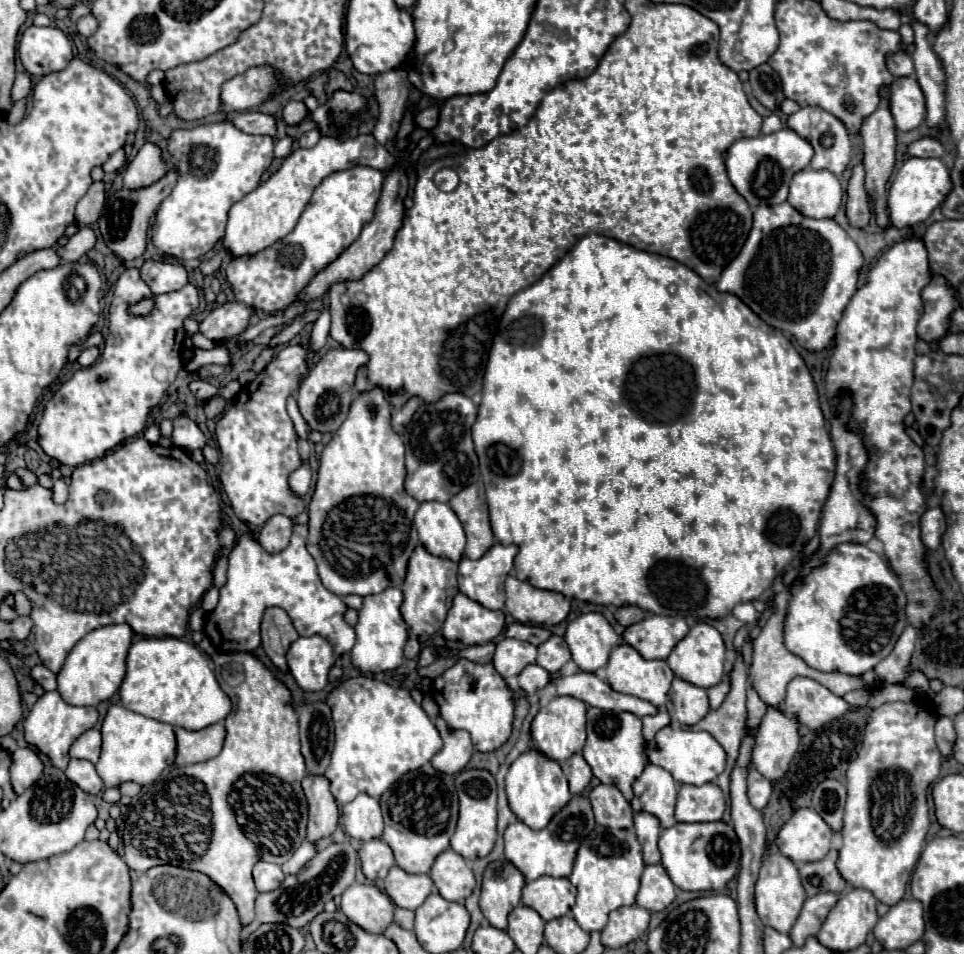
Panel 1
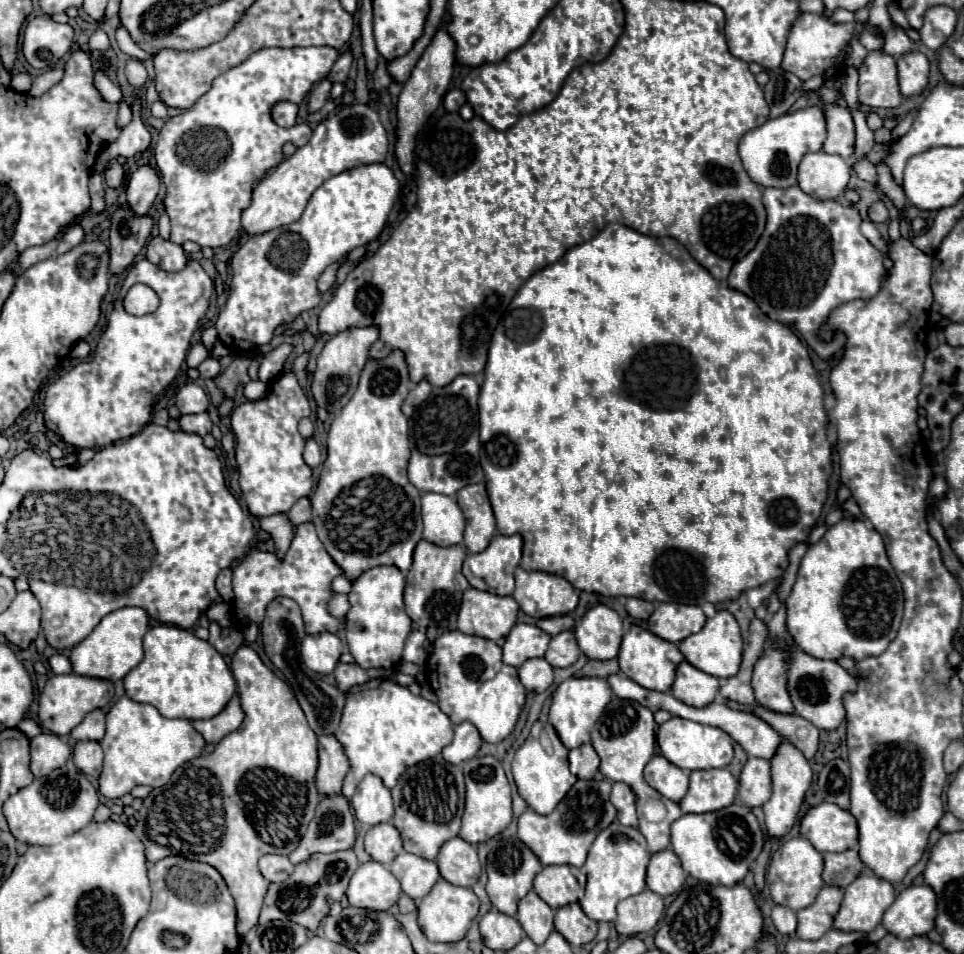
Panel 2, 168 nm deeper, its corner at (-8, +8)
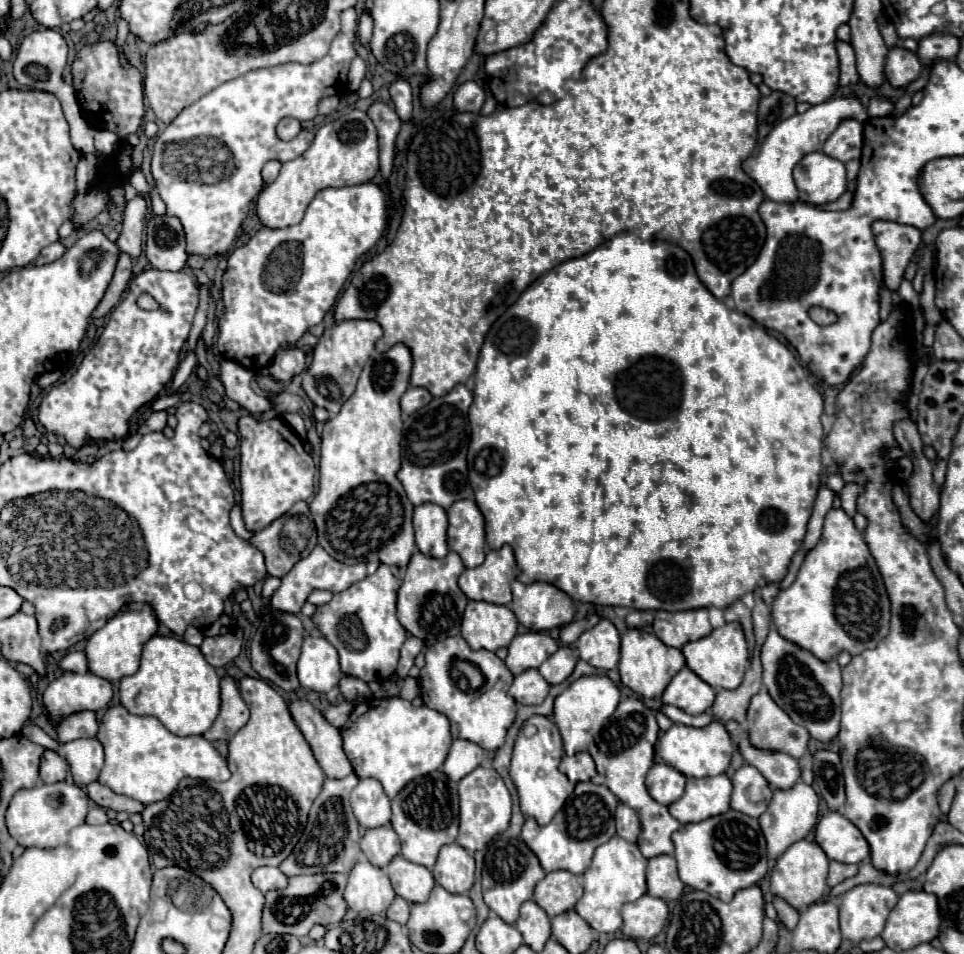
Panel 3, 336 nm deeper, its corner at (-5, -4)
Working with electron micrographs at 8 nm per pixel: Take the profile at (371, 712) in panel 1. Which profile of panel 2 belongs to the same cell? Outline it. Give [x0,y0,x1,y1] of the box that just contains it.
[336,678,452,798]

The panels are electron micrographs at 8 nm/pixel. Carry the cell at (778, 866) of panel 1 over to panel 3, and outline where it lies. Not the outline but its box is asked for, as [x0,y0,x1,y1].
[771,840,829,910]

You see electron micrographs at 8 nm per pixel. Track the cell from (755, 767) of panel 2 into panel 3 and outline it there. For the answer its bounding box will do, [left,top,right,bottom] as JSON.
[731,764,773,818]

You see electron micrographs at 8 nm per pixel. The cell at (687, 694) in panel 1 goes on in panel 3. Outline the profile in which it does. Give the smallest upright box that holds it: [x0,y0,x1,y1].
[663,668,715,714]

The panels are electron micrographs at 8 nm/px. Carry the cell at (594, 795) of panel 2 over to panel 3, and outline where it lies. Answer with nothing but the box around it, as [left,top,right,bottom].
[521,782,617,874]

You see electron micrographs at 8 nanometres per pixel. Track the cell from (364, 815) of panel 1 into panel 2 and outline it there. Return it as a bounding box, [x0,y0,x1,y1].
[350,774,394,826]

